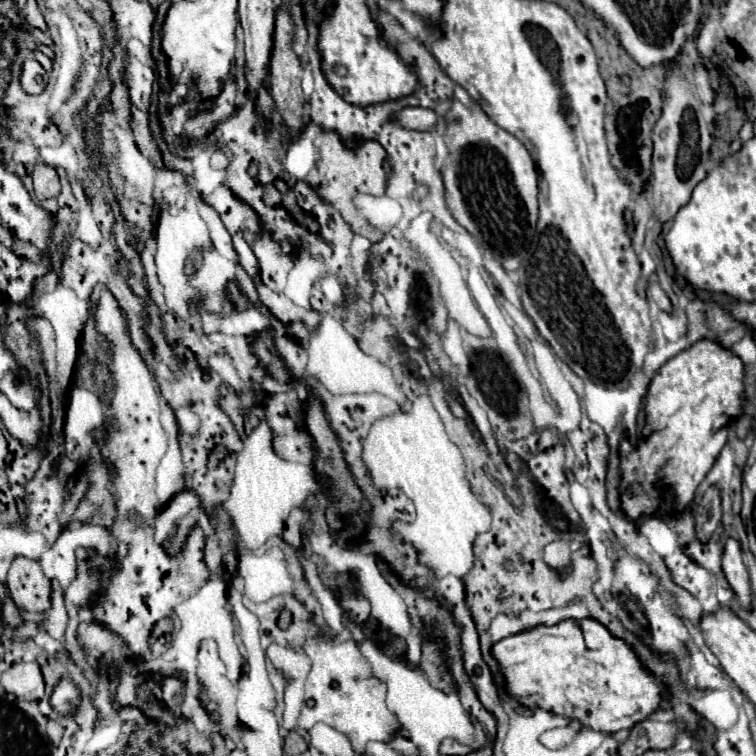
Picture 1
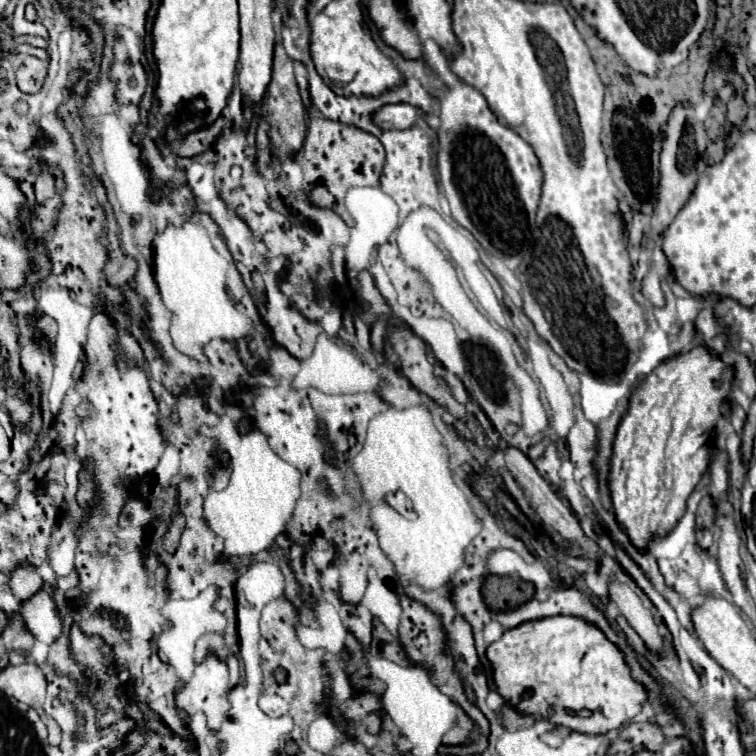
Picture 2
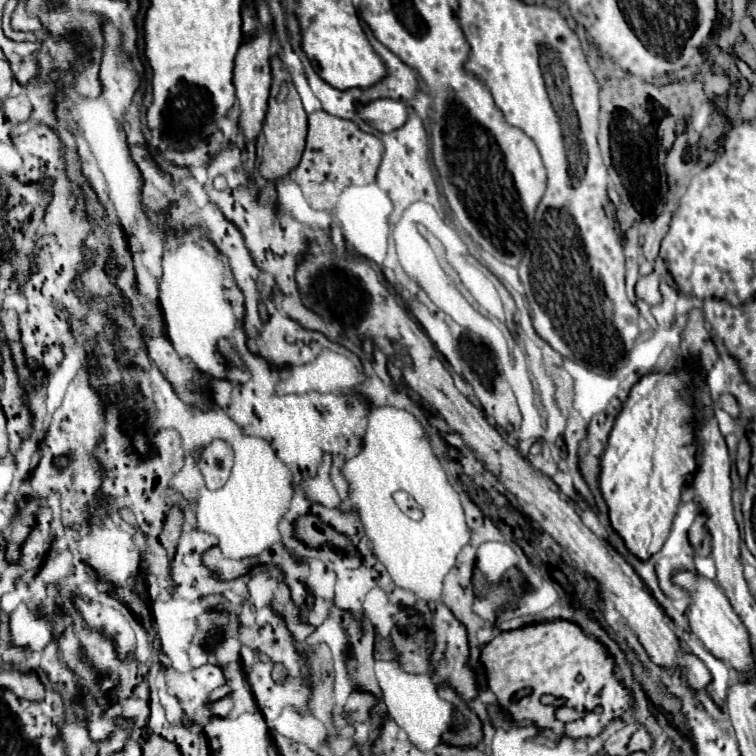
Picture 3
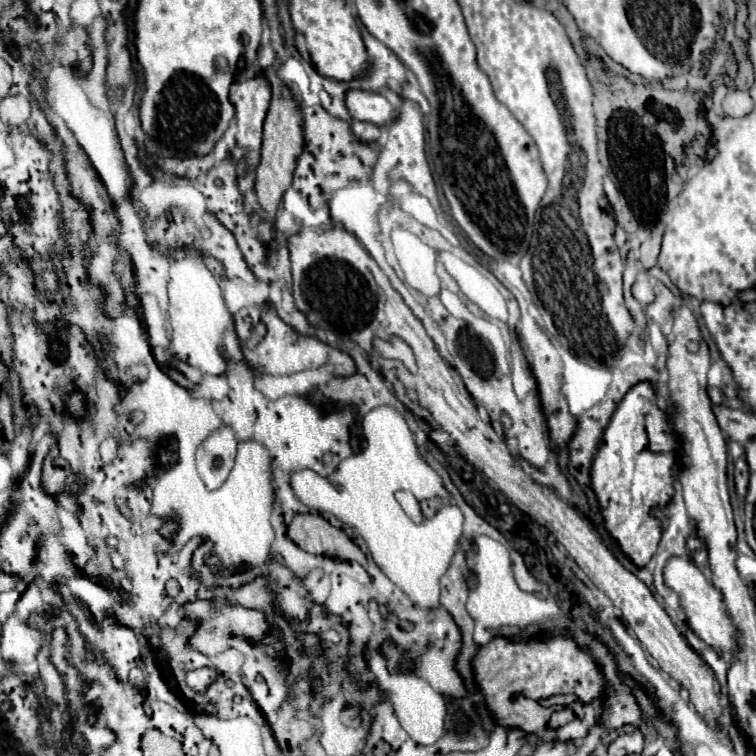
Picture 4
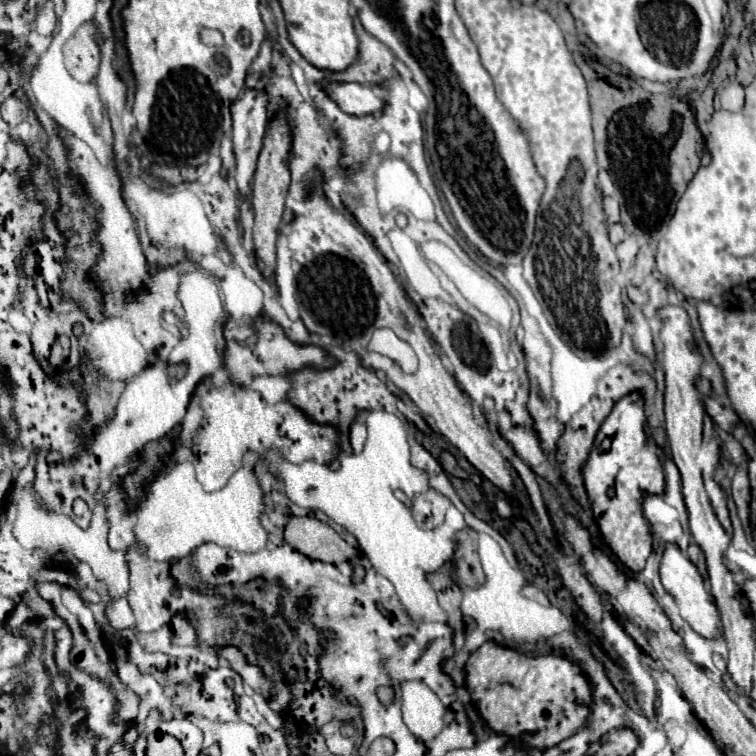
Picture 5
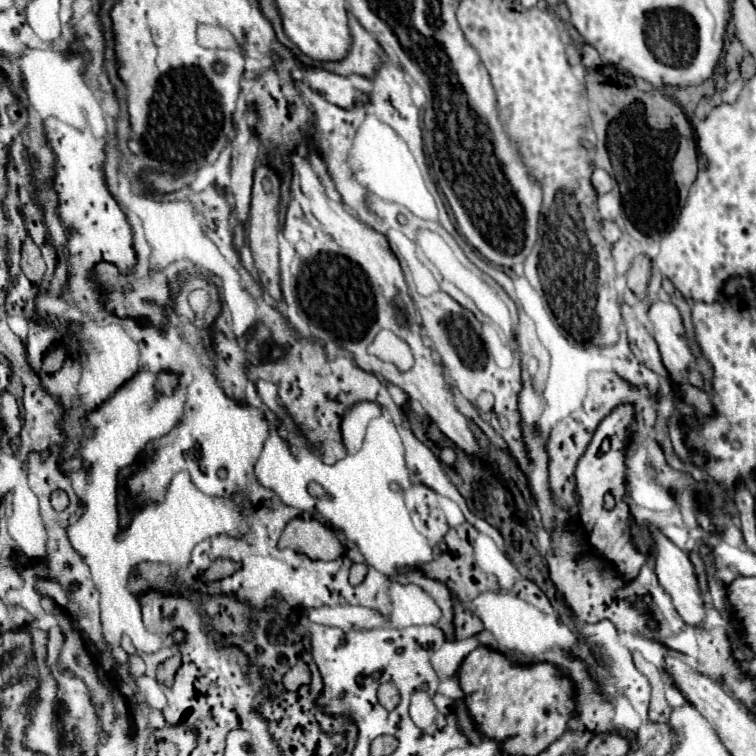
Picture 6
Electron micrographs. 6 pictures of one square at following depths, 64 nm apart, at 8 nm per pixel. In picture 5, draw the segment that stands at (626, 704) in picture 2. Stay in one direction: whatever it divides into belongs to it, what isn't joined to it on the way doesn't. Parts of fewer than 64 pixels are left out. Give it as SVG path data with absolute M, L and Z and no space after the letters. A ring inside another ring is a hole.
M488 640L470 654L464 672L466 672L466 688L470 692L470 698L476 704L478 714L482 716L486 726L494 732L500 732L524 744L524 748L528 750L532 750L534 746L538 750L556 746L564 738L572 736L584 724L590 712L590 702L592 702L590 684L586 676L582 676L580 668L574 662L570 662L566 656L550 654L550 656L532 658L510 648L500 648L498 644Z

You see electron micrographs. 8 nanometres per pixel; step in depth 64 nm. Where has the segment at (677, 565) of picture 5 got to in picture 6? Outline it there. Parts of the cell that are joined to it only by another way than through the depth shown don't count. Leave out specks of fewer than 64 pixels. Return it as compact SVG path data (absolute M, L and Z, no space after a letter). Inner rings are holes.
M648 526L654 544L656 544L656 556L654 556L654 572L658 576L660 586L670 594L674 608L678 610L678 614L684 618L686 624L690 626L702 626L702 622L706 620L706 600L698 588L698 580L694 574L694 566L688 558L686 552L682 552L674 542L670 542L656 526Z

